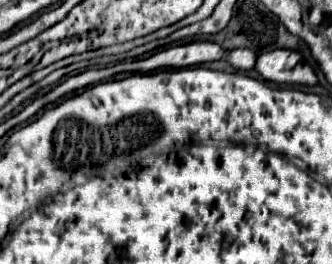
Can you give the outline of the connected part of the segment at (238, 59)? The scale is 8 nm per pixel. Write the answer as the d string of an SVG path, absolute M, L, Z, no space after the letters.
M238 48L238 50L232 50L226 52L226 60L238 72L246 72L246 70L252 70L256 66L256 58L254 58L254 52L248 52L246 48Z

